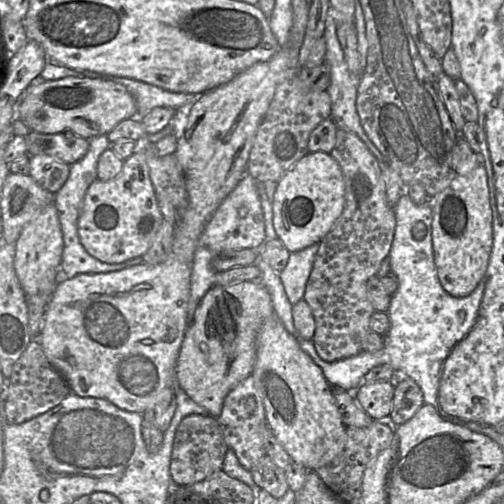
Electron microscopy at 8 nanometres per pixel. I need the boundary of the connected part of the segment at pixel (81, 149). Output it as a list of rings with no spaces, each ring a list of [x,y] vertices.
[[[30,131],[26,143],[28,155],[48,155],[69,165],[83,158],[89,149],[89,140],[73,132],[44,134]]]

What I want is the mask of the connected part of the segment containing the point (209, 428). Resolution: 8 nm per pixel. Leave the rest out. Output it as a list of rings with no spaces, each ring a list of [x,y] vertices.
[[[198,414],[184,417],[176,429],[171,452],[169,470],[173,484],[189,486],[221,471],[228,450],[215,417]]]

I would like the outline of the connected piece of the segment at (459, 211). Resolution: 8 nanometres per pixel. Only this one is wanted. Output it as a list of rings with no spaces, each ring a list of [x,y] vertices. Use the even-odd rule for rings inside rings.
[[[483,162],[469,174],[457,175],[446,189],[428,202],[434,212],[433,250],[441,285],[454,297],[466,297],[485,276],[493,247],[492,209]]]

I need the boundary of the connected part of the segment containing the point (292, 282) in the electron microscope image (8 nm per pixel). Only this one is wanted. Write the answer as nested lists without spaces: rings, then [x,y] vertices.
[[[315,243],[302,250],[291,252],[287,266],[279,274],[288,299],[293,305],[304,299],[306,284],[313,269],[319,244]]]

